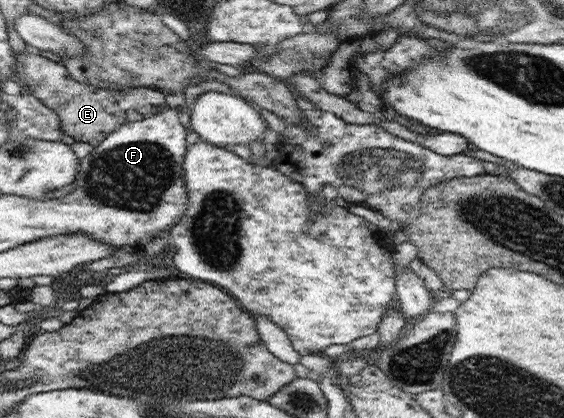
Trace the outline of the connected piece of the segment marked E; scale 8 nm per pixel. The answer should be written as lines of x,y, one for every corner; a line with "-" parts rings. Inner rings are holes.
24,49
16,56
18,77
30,94
34,94
46,107
53,109
60,118
66,134
76,142
83,141
96,148
101,141
118,126
126,123
126,111
135,109
147,118
165,109
164,96
160,90
150,86
123,89
102,89
98,86
76,81
66,66
42,57
36,49

